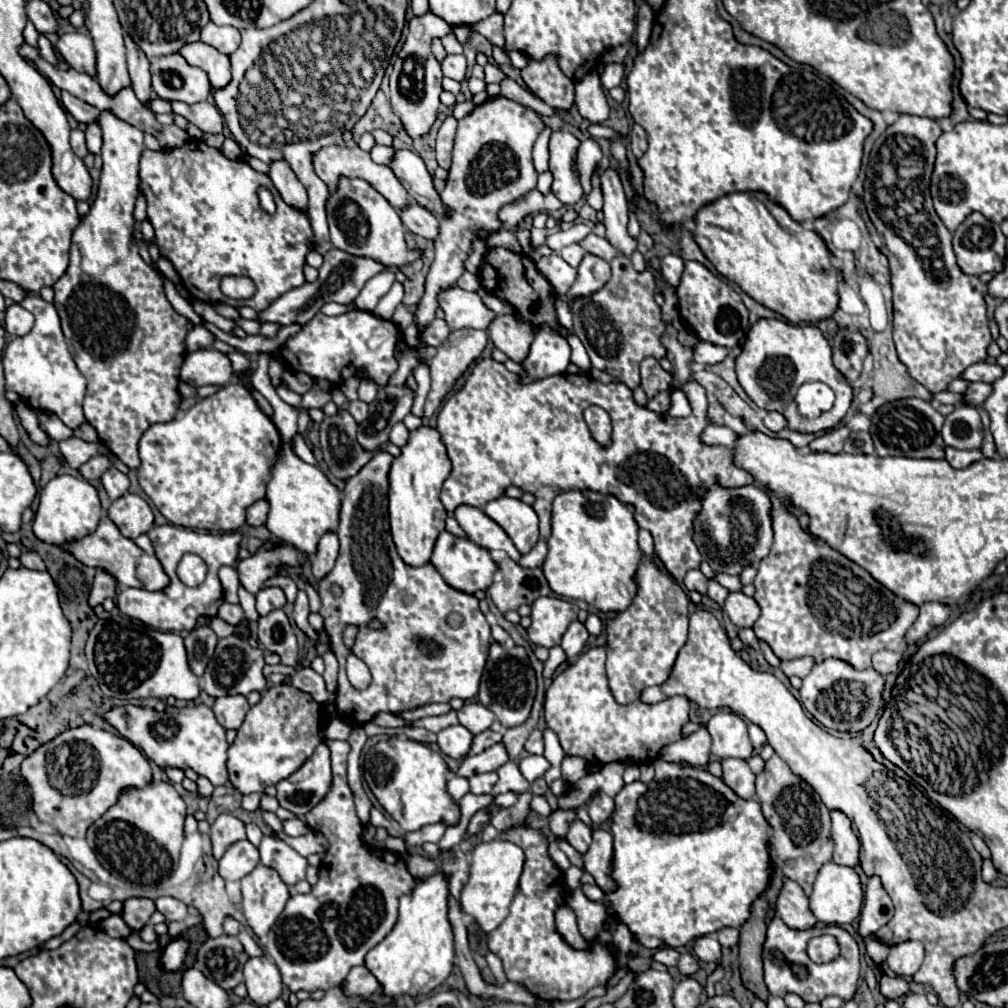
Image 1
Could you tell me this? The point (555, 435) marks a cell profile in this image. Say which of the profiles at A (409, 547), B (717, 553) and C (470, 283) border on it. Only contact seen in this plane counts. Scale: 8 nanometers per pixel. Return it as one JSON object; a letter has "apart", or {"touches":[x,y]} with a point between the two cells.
{"A":{"touches":[450,471]},"B":{"touches":[700,509]},"C":"apart"}

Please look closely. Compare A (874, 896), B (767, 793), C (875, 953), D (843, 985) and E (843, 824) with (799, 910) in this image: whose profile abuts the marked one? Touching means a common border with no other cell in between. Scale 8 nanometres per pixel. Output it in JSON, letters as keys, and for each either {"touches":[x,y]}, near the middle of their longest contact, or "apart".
{"A":"apart","B":{"touches":[798,884]},"C":"apart","D":{"touches":[794,928]},"E":"apart"}

